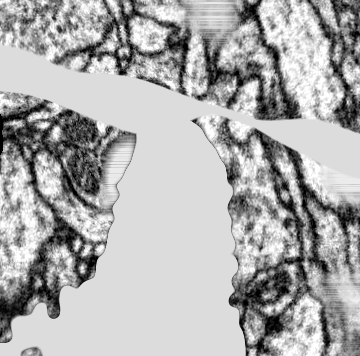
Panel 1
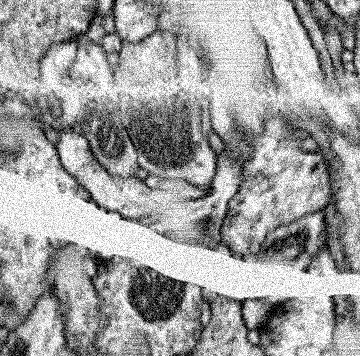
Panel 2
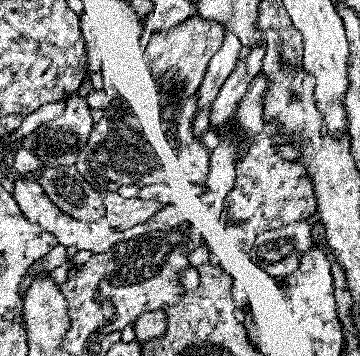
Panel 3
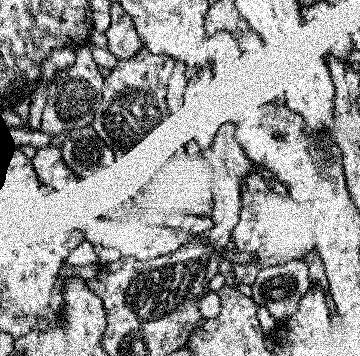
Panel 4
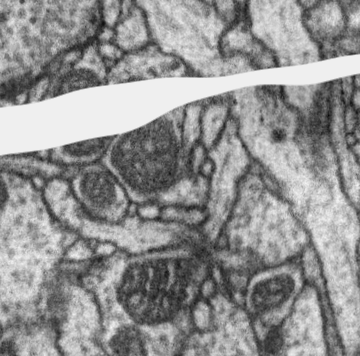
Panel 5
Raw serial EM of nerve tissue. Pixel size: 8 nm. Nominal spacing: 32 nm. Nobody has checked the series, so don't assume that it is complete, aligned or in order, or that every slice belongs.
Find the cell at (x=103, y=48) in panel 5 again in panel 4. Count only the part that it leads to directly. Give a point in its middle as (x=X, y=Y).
(x=103, y=58)

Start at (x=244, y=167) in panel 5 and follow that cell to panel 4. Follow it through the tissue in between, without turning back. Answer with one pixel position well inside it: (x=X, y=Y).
(x=151, y=300)

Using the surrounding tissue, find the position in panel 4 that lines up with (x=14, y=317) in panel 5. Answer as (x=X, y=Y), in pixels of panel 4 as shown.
(x=27, y=327)

